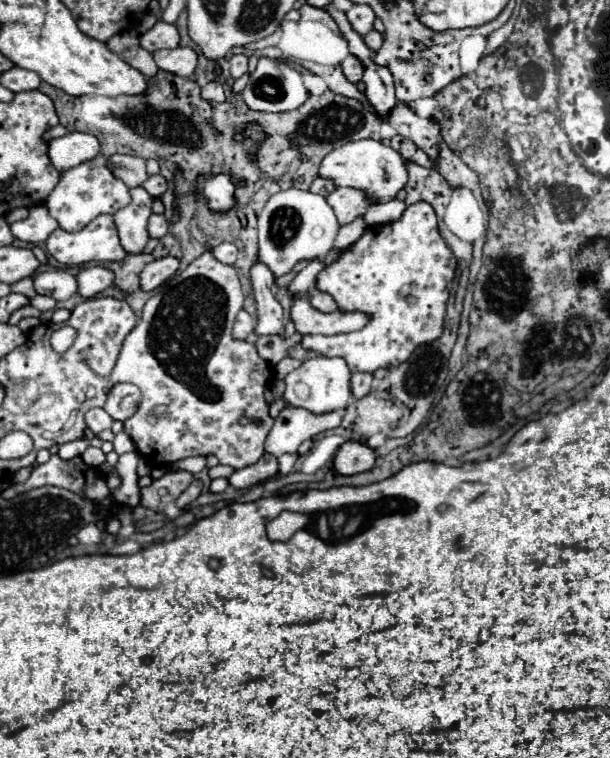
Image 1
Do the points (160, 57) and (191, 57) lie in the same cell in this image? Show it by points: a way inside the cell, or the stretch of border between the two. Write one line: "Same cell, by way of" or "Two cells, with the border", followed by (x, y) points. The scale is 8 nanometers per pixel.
Same cell, by way of (174, 58)

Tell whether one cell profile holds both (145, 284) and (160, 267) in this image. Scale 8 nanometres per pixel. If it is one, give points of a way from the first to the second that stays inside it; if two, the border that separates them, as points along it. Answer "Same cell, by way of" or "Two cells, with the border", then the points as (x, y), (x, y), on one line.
Same cell, by way of (147, 274)

